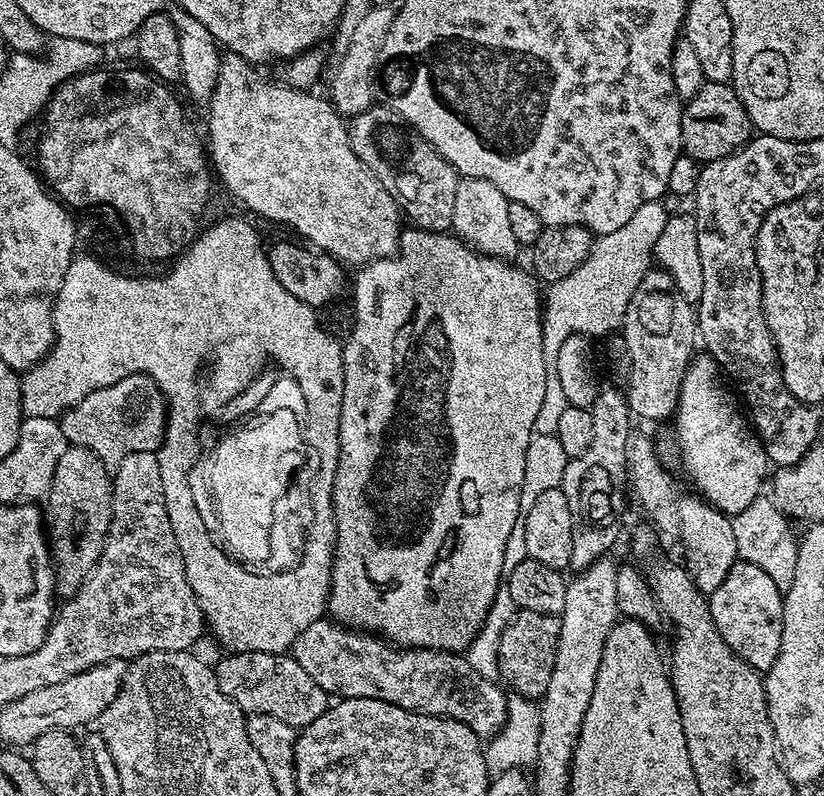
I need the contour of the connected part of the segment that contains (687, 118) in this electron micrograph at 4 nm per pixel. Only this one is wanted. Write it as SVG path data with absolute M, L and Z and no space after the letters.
M705 83L694 98L683 105L680 121L682 122L682 138L680 147L689 161L709 164L711 160L726 158L731 152L748 143L754 135L754 129L736 89L731 83Z

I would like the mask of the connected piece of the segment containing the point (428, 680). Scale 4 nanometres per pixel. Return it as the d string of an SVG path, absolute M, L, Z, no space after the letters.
M321 618L298 634L290 654L332 698L378 698L402 706L402 710L454 718L454 722L470 726L481 738L497 736L508 717L505 689L495 679L474 670L467 655L459 652L389 646L371 632L346 628L331 618Z

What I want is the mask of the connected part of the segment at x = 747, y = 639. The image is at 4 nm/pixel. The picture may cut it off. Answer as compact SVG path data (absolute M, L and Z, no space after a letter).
M737 559L722 584L708 596L708 605L714 626L718 626L718 634L722 634L726 646L730 646L730 650L734 650L734 654L738 654L738 658L742 658L742 662L749 664L755 672L769 672L782 646L784 613L782 592L770 575L748 561Z

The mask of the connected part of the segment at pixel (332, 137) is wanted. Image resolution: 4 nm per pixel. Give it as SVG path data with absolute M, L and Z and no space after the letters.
M225 51L220 57L218 82L212 91L212 99L207 101L206 104L206 108L208 108L208 140L206 136L206 144L210 149L210 164L214 169L215 175L217 172L220 175L221 182L250 211L257 212L258 215L265 216L266 219L273 220L276 224L289 224L290 227L296 228L298 235L305 236L309 240L305 241L313 249L327 252L329 256L333 256L335 260L339 260L345 265L351 266L351 264L356 264L355 266L363 266L372 263L374 260L395 256L398 251L402 231L400 207L396 204L396 199L378 182L378 178L374 178L374 174L370 174L370 170L366 170L362 166L360 159L354 154L354 150L350 146L345 117L341 116L323 95L321 95L322 97L315 96L315 91L312 90L290 88L283 82L264 84L263 78L255 71L259 72L249 61L242 59L238 54Z

